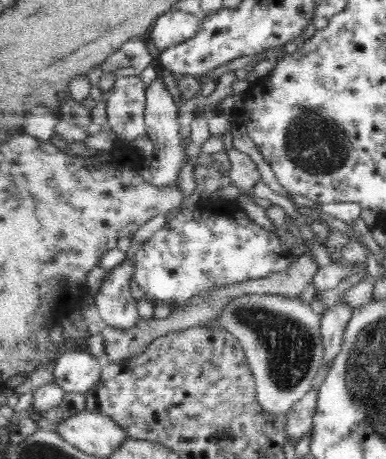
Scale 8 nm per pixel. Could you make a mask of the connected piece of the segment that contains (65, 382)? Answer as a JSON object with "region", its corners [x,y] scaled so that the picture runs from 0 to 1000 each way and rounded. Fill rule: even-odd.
{"region":[[[215,758],[176,763],[142,786],[142,832],[168,854],[212,861],[259,830],[267,791]]]}

